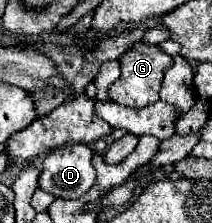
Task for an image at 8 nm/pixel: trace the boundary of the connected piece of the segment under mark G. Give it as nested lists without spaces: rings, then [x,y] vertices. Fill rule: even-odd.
[[[136,43],[130,51],[126,51],[120,57],[120,67],[122,67],[122,75],[120,79],[112,85],[112,101],[124,107],[132,107],[132,109],[142,109],[150,103],[156,103],[162,79],[164,79],[164,71],[166,67],[172,65],[172,57],[166,55],[164,51],[160,51],[158,47],[146,45],[146,43]]]

